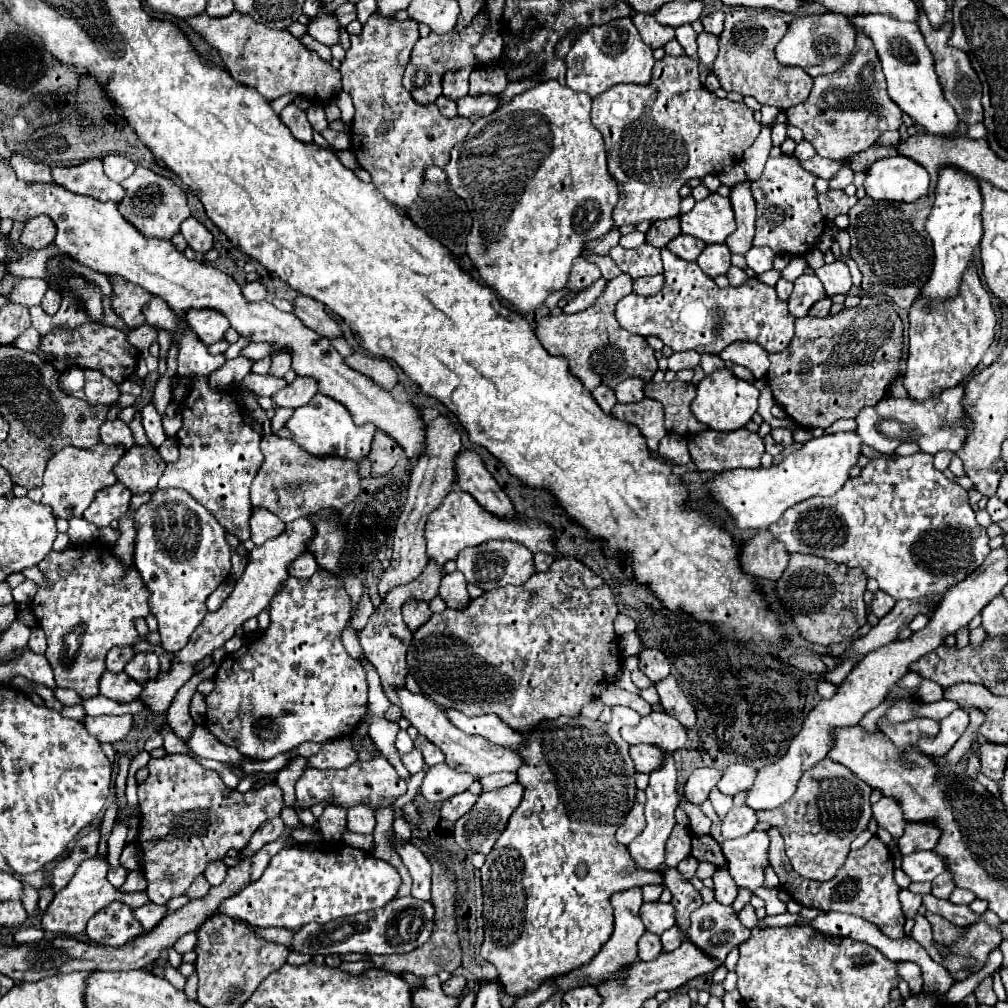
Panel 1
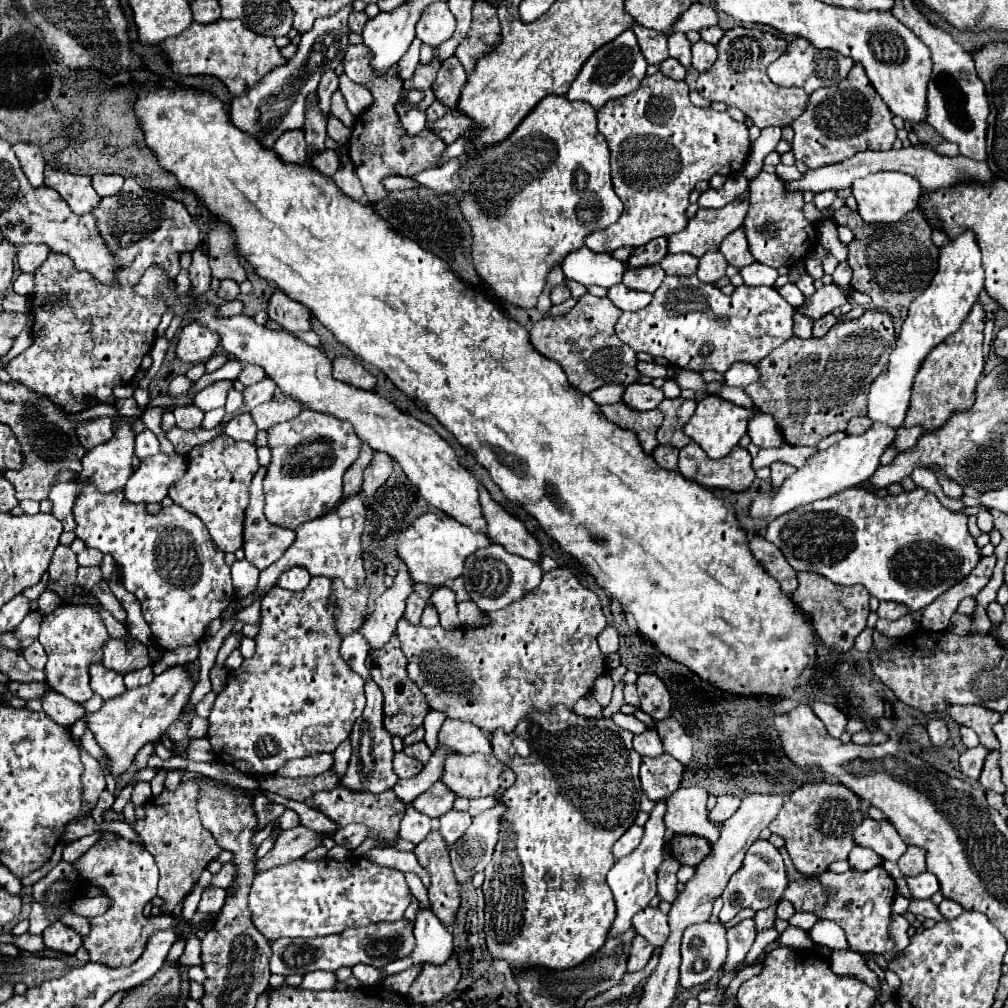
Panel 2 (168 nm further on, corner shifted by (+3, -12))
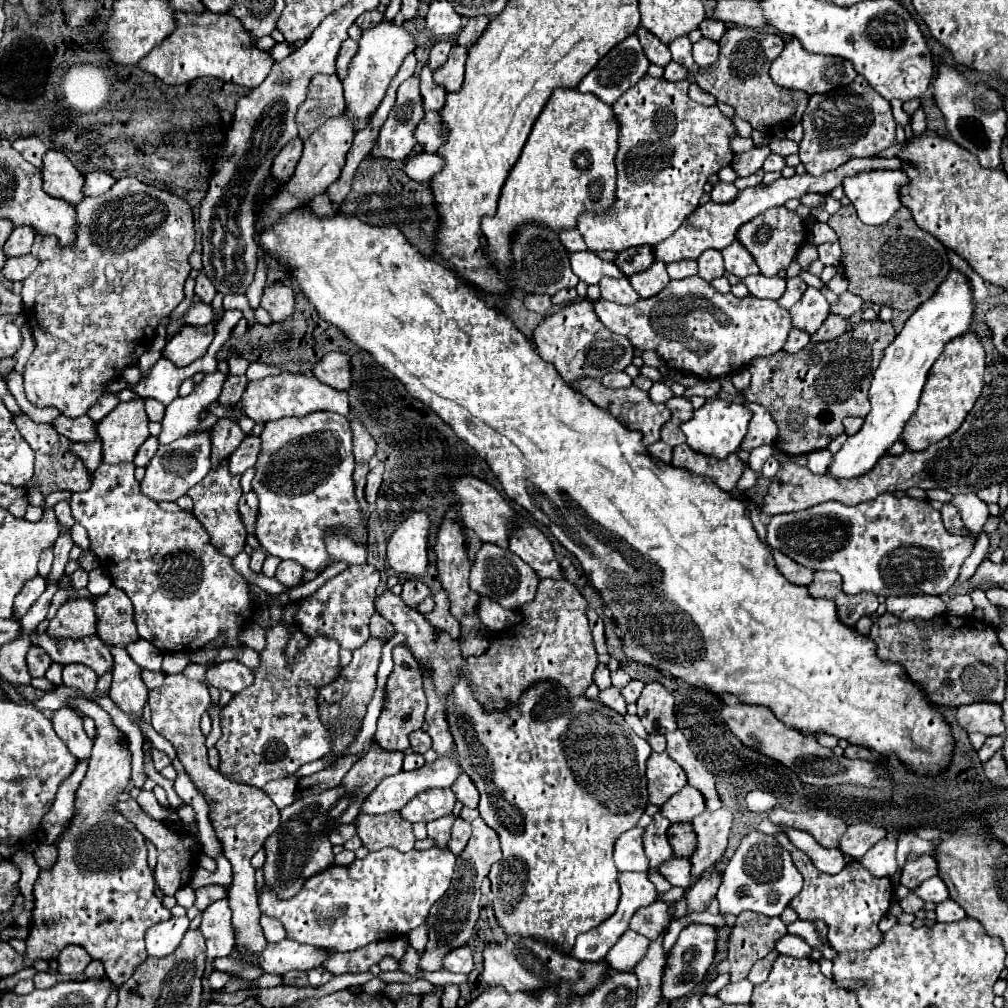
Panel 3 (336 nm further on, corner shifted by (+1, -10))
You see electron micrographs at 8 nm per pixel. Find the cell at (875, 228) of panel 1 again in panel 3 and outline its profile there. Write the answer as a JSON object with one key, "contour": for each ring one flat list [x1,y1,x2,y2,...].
{"contour":[[900,208,890,222,872,228,858,220,856,210,838,210,830,216,828,226,840,236,844,276,850,284,848,290,864,302,886,304,900,312,916,310,930,294,934,294,934,286,938,286,938,282,946,278,946,270,950,270,942,242,918,228,908,208]]}

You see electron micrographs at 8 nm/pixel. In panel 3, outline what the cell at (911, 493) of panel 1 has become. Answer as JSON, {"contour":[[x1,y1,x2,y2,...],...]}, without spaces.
{"contour":[[880,494,874,500,860,502,856,506,844,506,830,500,806,510,776,514,768,524,768,544,794,562,810,570,834,570,844,580,846,594,872,592,876,596,906,596,906,594,932,594,942,596,958,580,964,560,972,554,976,540,972,536,950,534,938,510,930,506,926,498,908,498,894,494]]}

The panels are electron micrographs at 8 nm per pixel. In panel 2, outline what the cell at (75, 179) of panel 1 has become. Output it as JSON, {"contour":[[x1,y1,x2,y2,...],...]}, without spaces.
{"contour":[[46,166,44,184,54,188,76,214,88,214,100,202,100,196,92,188,90,176,68,174,68,172,56,170,52,166]]}

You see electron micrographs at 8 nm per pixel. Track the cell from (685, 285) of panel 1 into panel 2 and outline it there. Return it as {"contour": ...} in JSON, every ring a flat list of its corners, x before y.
{"contour":[[666,276,662,286,654,292,652,302,642,310,622,312,614,328,618,338,624,344,628,344,634,352,662,356,668,360,668,364,678,368,690,368,696,372,716,370,724,374,736,362,758,364,774,348,778,348,780,344,784,344,794,336,792,326,794,326,794,308,784,298,780,298,776,288,738,286,730,296,726,296,714,284,704,284,696,276]]}

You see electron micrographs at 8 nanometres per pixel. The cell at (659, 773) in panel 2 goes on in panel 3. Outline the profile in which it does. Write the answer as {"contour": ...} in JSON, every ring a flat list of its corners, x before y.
{"contour":[[652,752,646,764,646,780,650,802,662,806,672,794,676,794,686,784,686,776,682,766,674,762,666,752]]}

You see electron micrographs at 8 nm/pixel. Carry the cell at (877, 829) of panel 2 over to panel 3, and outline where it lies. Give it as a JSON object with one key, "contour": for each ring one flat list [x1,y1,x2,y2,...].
{"contour":[[860,822,860,824,848,826,846,834,840,838,838,848,840,848,844,854,850,854,850,856,854,856,854,858,862,858,862,856,864,856,878,840,882,840,882,838,888,838,886,828]]}

